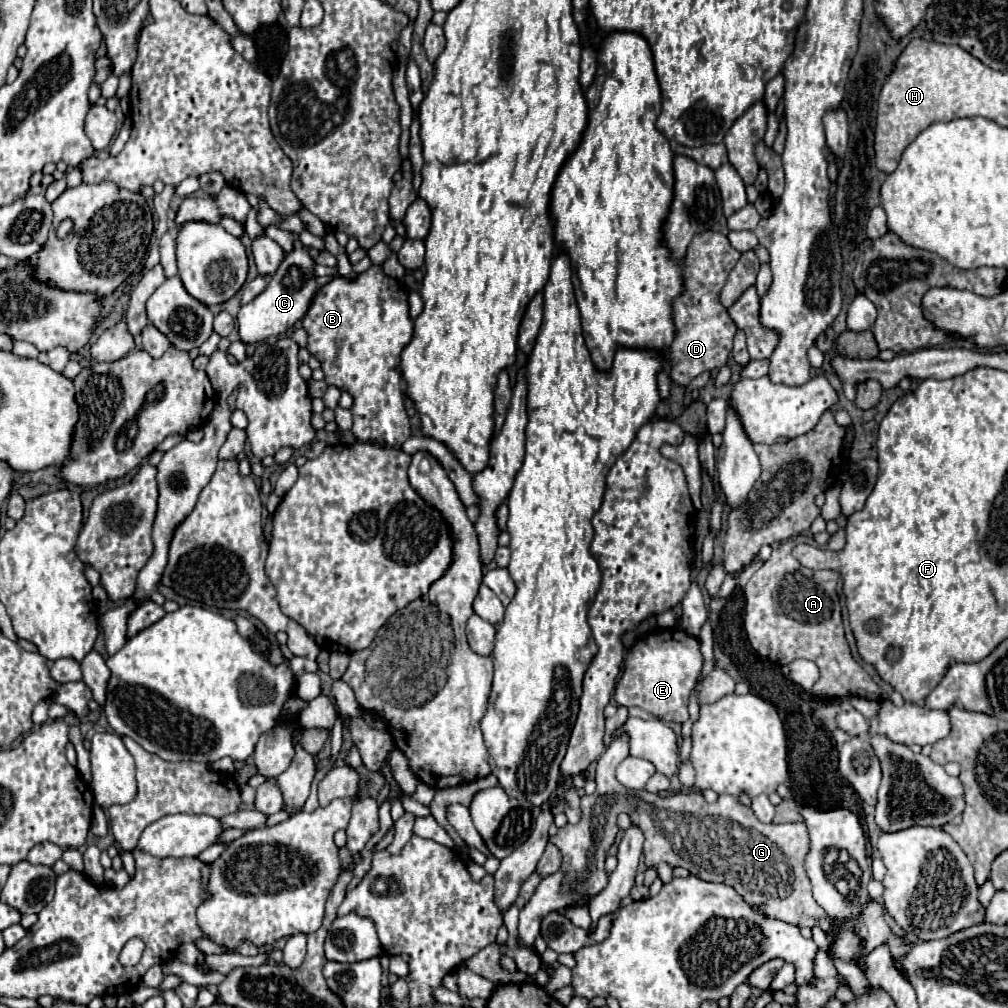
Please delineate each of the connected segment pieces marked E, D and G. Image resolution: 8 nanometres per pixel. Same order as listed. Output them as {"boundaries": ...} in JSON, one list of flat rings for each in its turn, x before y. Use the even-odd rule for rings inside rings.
{"boundaries":[[[680,628,658,630,628,650,624,672,616,684,614,700,620,706,640,706,664,722,684,724,688,720,688,700,694,684,700,682,704,658,694,636]],[[706,230,696,234,688,246,684,266,682,266,682,280,684,290,672,302,672,320,676,326,674,342,670,346,668,358,668,376,674,384,686,388,696,376,706,370,722,368,732,352,732,338,736,334,736,326,728,316,726,308,720,304,720,290,728,280,730,270,740,260,740,252,734,250,728,238,720,232]],[[618,738,606,748,596,766,596,792,582,796,580,822,566,824,556,836,550,836,550,842,562,852,564,862,558,872,542,878,532,898,520,910,518,932,524,946,534,944,540,922,546,914,568,906,586,906,600,890,606,888,608,872,604,860,616,838,616,814,620,812,626,812,634,824,642,824,644,820,654,820,654,824,660,824,664,862,670,866,684,866,702,880,726,882,728,886,734,886,746,902,772,918,794,926,820,926,824,932,830,930,830,918,814,902,812,886,802,866,808,846,808,834,802,822,764,824,750,808,740,806,736,796,728,794,718,796,714,804,708,804,698,790,672,796,658,796,646,790,628,790,616,780,616,768,626,756,626,738]]]}

